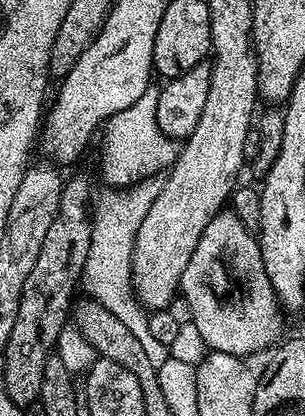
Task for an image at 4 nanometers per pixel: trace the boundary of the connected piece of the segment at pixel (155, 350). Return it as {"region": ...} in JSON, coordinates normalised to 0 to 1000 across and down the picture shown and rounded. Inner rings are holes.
{"region":[[[515,421],[482,425],[452,438],[449,445],[426,445],[416,454],[367,454],[341,459],[354,464],[325,466],[321,481],[308,493],[302,512],[302,563],[295,565],[295,599],[282,613],[282,637],[275,642],[275,663],[269,668],[269,695],[279,695],[285,712],[298,721],[348,738],[407,784],[466,825],[469,841],[479,844],[482,861],[492,863],[495,880],[525,889],[531,873],[557,856],[554,832],[518,825],[505,805],[492,805],[485,784],[489,755],[466,740],[456,719],[446,714],[446,692],[433,685],[433,615],[439,613],[439,584],[452,575],[452,550],[466,546],[466,526],[492,507],[505,478],[518,478],[518,459],[531,459],[541,428]]]}

